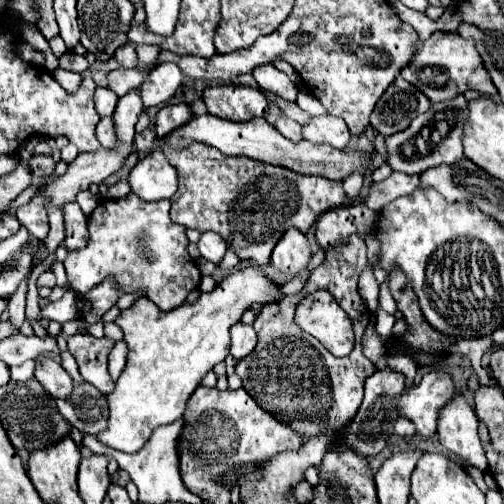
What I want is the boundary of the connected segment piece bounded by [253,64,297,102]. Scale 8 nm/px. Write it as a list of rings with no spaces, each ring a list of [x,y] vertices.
[[[265,64],[253,70],[253,78],[257,80],[259,88],[265,88],[269,92],[275,92],[277,96],[295,102],[297,98],[297,86],[287,78],[287,74],[283,74],[281,70],[277,70],[273,64]]]

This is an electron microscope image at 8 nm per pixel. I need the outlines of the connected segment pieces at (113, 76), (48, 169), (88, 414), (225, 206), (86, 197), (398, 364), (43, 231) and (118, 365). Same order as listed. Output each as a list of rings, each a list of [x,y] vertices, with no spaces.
[[[117,68],[117,70],[111,70],[107,74],[107,86],[117,94],[117,96],[125,96],[131,88],[135,88],[137,84],[141,84],[141,74],[139,74],[139,68],[133,68],[133,70],[125,70],[125,68]]]
[[[41,154],[41,156],[33,156],[29,160],[29,168],[33,172],[33,176],[49,176],[55,170],[55,160],[51,154]]]
[[[63,350],[59,358],[61,358],[61,364],[71,366],[71,378],[75,388],[69,400],[57,400],[57,410],[81,432],[97,434],[99,430],[105,428],[105,422],[107,422],[105,394],[97,392],[95,386],[91,386],[81,378],[77,362],[73,360],[73,354],[69,350]]]
[[[163,140],[161,150],[179,174],[179,188],[171,198],[171,220],[185,228],[195,228],[199,232],[217,232],[227,242],[227,248],[239,256],[239,260],[251,260],[257,266],[269,264],[277,240],[289,228],[297,228],[305,234],[321,212],[333,206],[349,204],[341,182],[325,180],[323,176],[301,176],[297,172],[289,172],[287,168],[251,160],[247,156],[227,156],[217,148],[201,142],[193,142],[187,148],[173,148],[167,140]]]
[[[85,190],[85,192],[79,192],[79,194],[77,194],[77,204],[79,204],[81,210],[89,216],[89,214],[95,210],[95,206],[99,204],[99,198],[93,196],[89,190]]]
[[[389,356],[387,366],[393,368],[393,370],[397,370],[397,372],[403,372],[407,376],[405,388],[411,388],[413,386],[413,378],[415,378],[417,366],[415,366],[415,362],[409,356]]]
[[[31,198],[29,204],[17,208],[15,216],[21,226],[29,230],[31,236],[35,236],[39,242],[43,242],[49,234],[49,222],[47,222],[47,210],[41,204],[41,198]]]
[[[117,342],[115,348],[111,350],[109,354],[109,374],[111,374],[111,380],[115,382],[119,378],[119,374],[123,372],[125,368],[125,358],[127,358],[127,344],[125,342]]]

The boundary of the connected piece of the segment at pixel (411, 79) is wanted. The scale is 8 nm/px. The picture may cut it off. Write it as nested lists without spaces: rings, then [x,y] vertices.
[[[435,32],[429,40],[425,40],[417,50],[417,58],[413,58],[401,70],[401,76],[409,84],[417,86],[431,102],[445,102],[467,90],[477,90],[489,98],[497,94],[497,88],[493,86],[487,70],[483,68],[473,40],[463,40],[455,32]]]

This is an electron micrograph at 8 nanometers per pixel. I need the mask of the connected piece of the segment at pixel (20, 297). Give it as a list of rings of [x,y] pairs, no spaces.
[[[23,282],[19,286],[19,290],[11,296],[9,308],[7,308],[9,310],[9,324],[15,326],[17,330],[25,322],[25,296],[27,296],[27,282]]]

